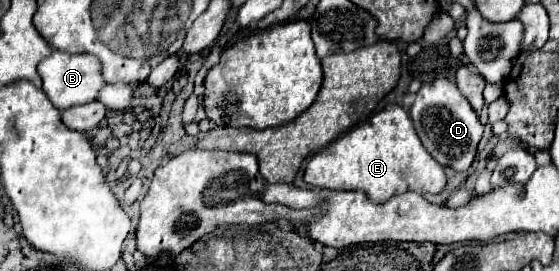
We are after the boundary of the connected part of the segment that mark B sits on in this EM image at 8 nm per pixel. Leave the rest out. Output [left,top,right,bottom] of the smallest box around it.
[38,50,104,110]

